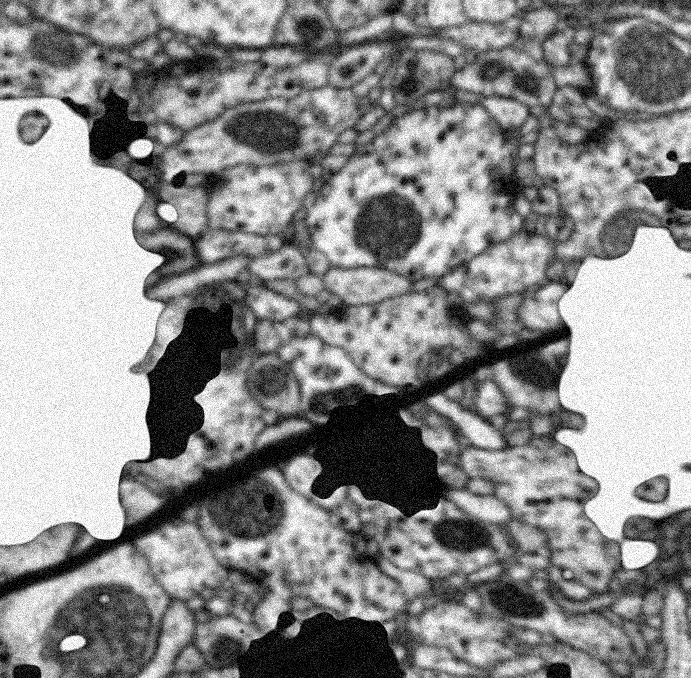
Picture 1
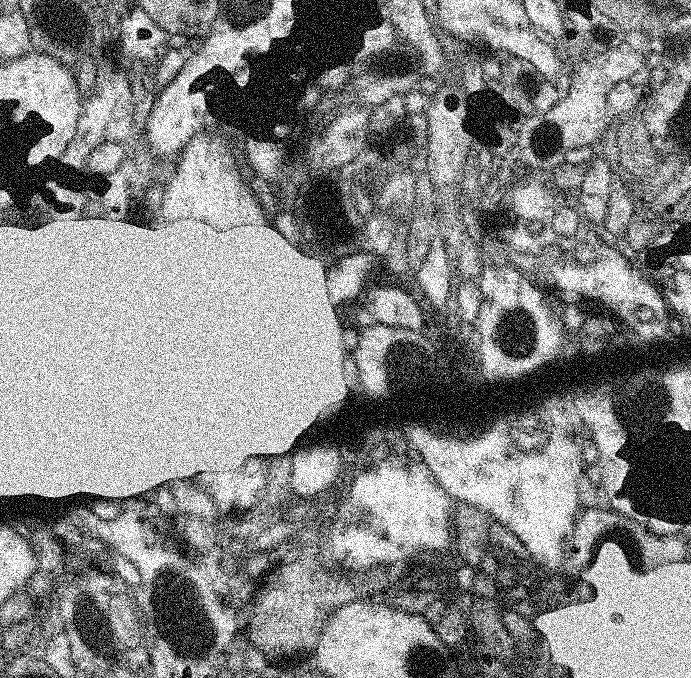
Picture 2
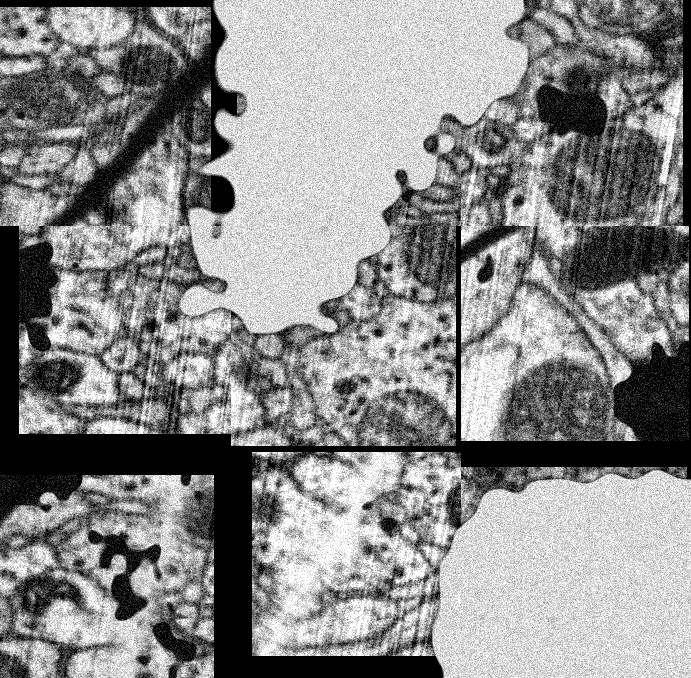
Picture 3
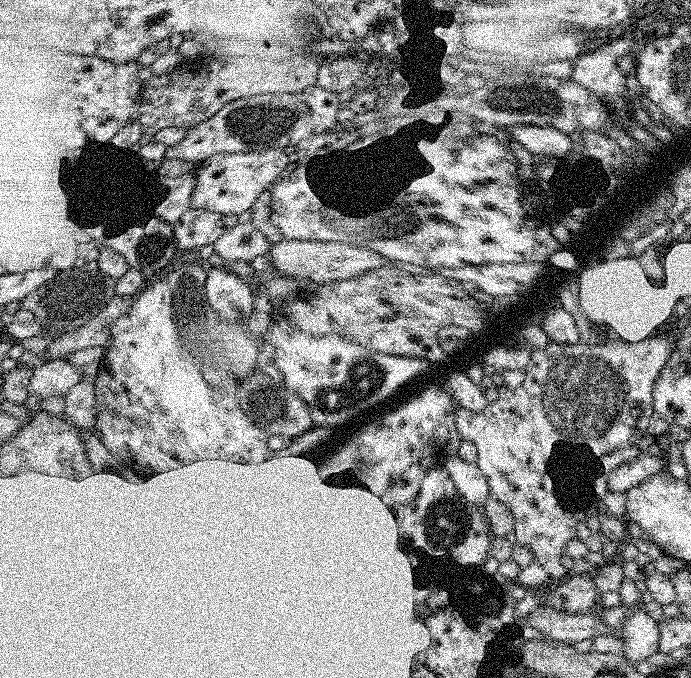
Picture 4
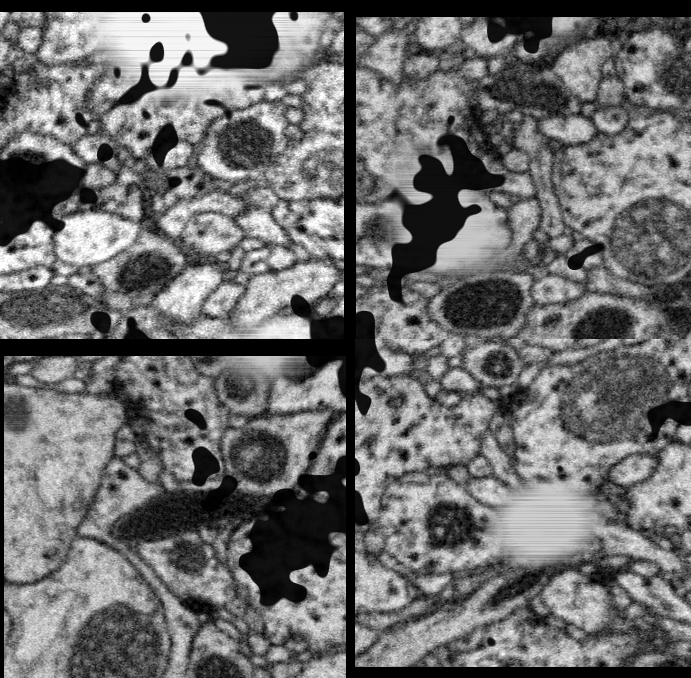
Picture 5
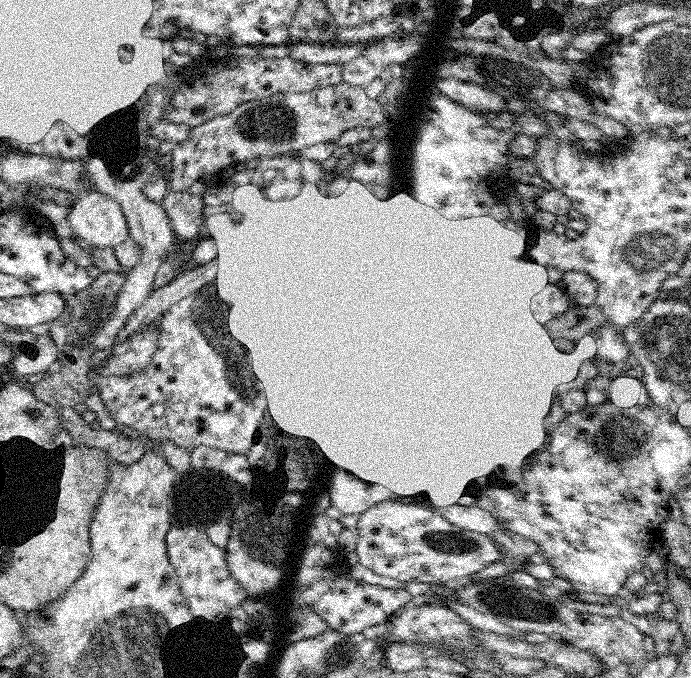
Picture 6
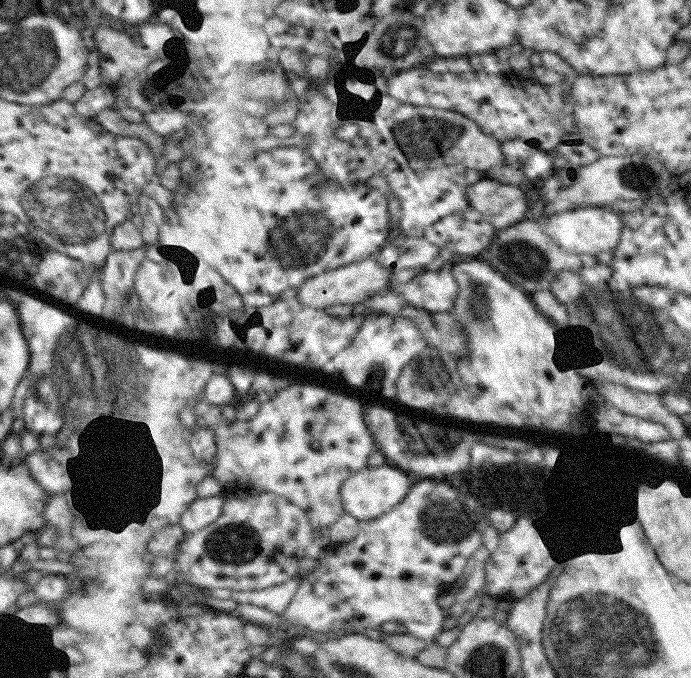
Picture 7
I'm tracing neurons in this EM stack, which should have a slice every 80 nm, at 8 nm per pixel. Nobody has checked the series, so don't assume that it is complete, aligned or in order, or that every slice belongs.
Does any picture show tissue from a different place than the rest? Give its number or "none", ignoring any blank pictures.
2

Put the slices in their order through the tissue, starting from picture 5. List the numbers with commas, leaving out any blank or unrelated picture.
5, 3, 7, 4, 1, 6

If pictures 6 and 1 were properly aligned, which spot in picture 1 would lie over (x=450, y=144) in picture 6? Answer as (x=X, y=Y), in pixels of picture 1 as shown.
(x=484, y=160)

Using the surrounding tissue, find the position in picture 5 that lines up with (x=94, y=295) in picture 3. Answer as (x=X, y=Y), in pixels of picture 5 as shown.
(x=84, y=83)

